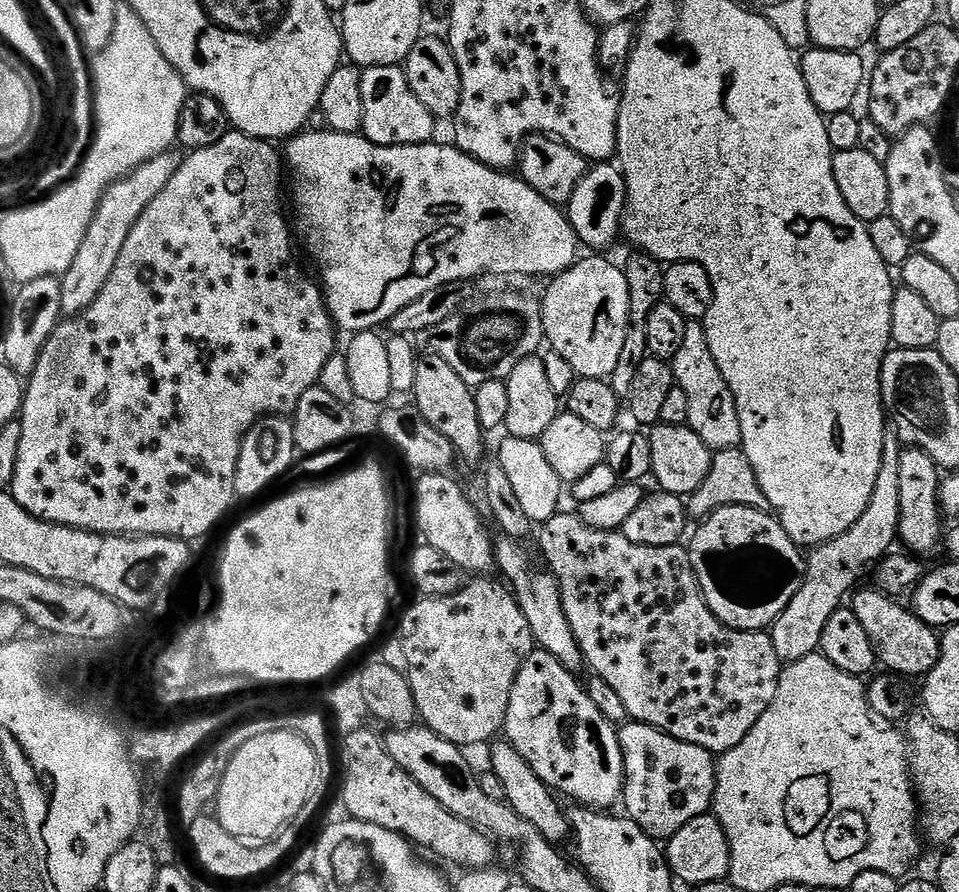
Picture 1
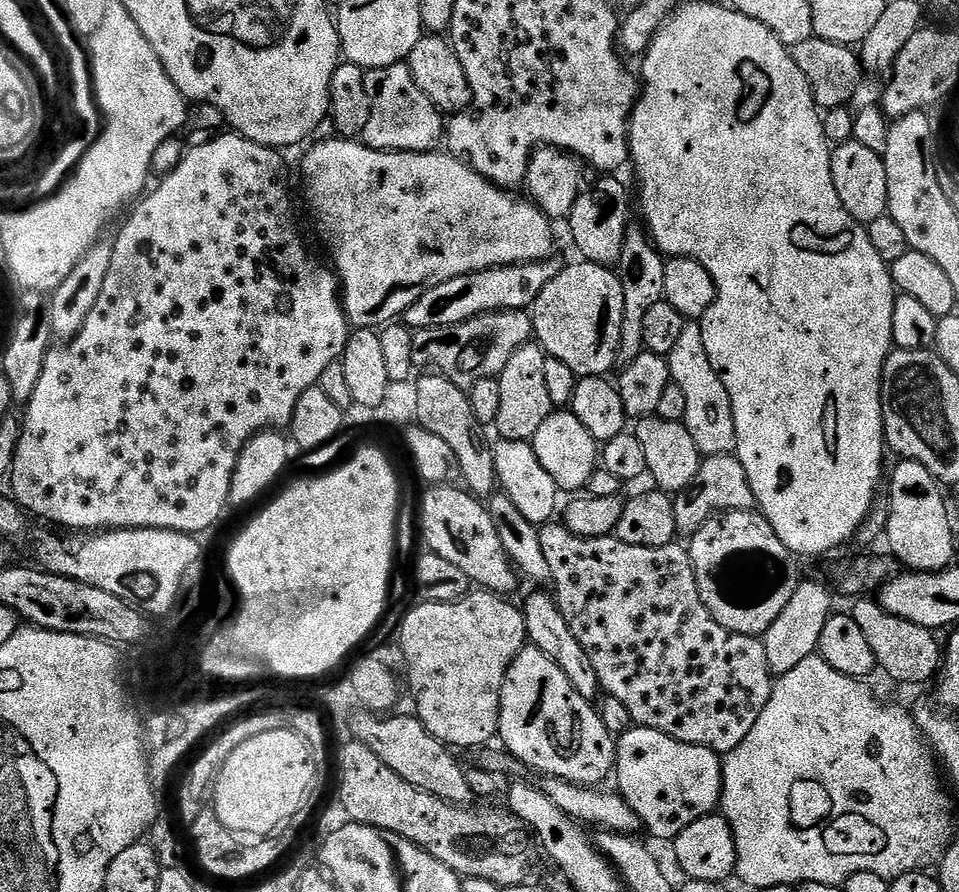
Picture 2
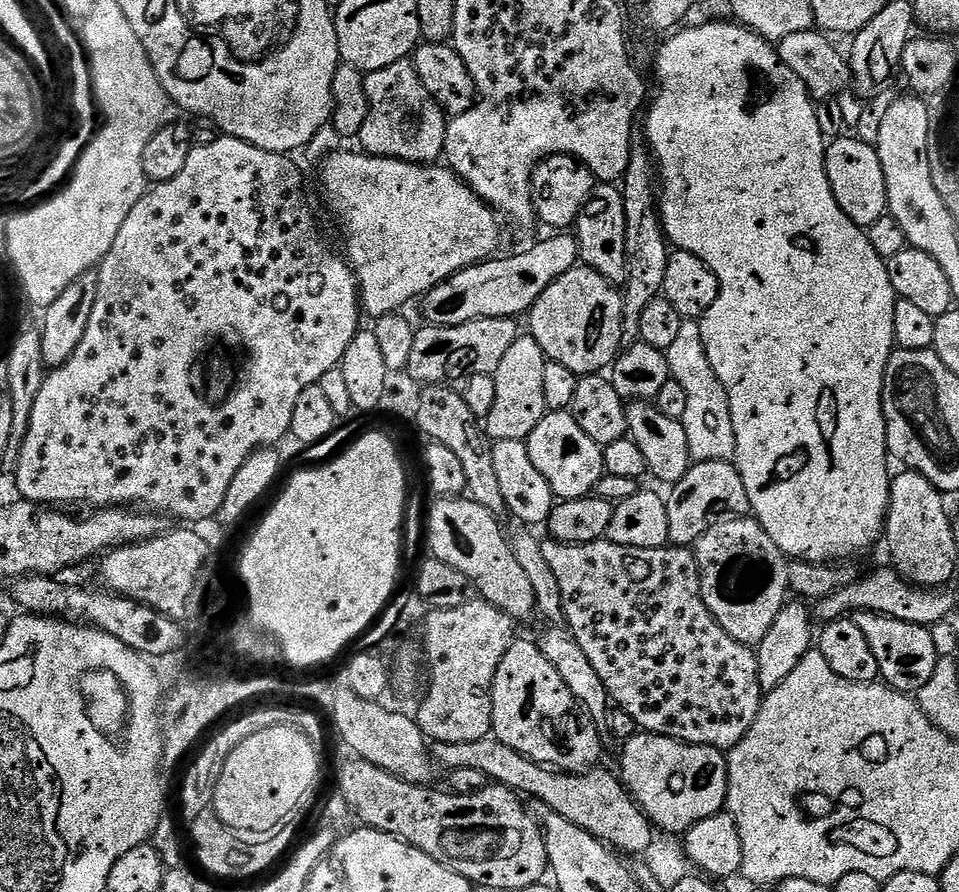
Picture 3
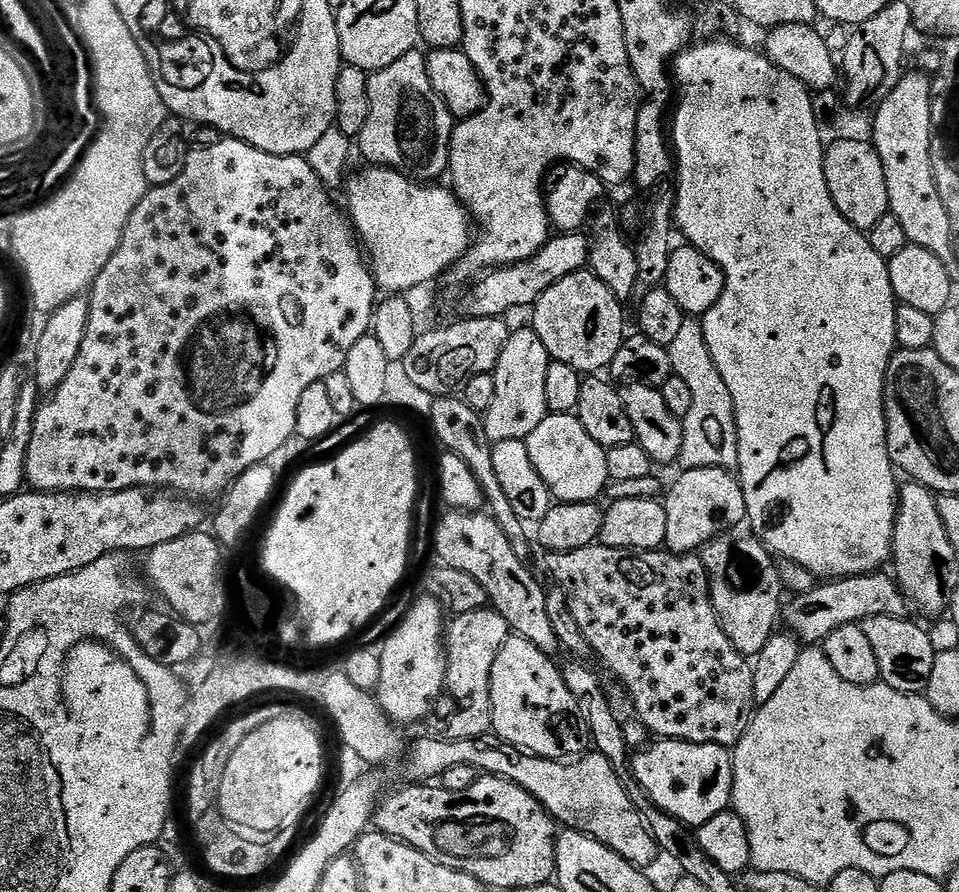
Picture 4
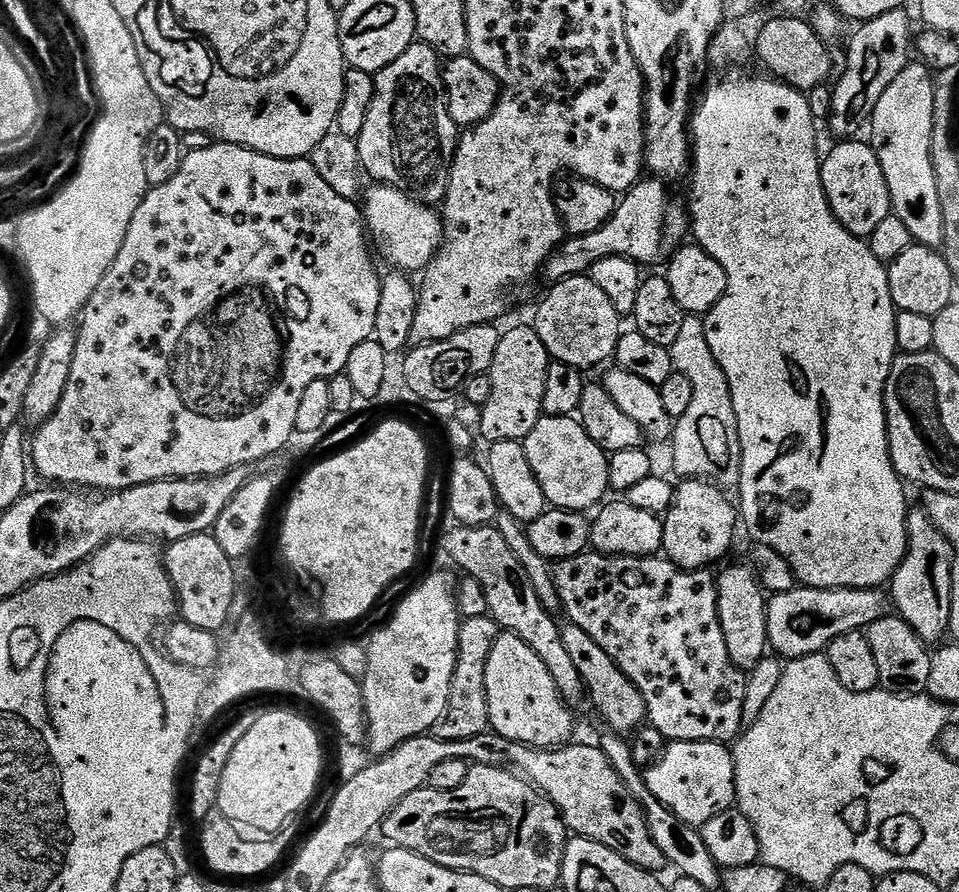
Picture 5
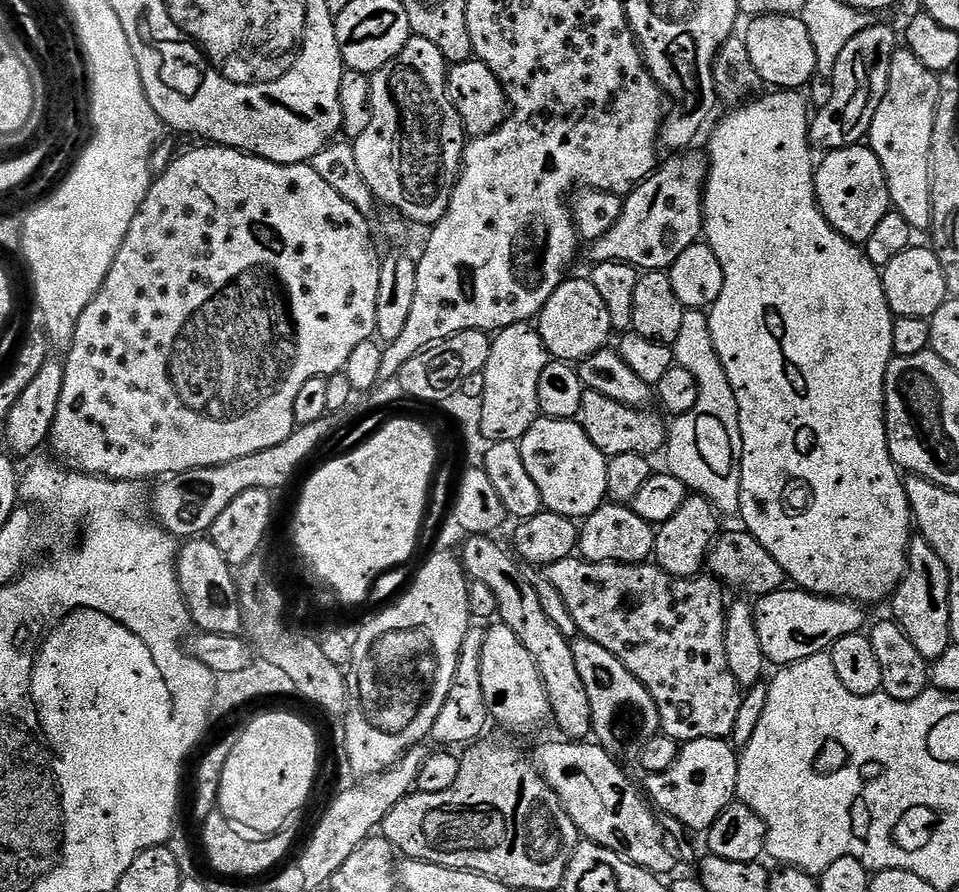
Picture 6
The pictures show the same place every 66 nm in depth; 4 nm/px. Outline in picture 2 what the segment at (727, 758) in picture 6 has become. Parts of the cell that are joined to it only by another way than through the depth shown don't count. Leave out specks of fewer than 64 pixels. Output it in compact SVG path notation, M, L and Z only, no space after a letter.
M634 726L616 740L615 787L638 814L649 837L675 838L690 822L715 813L724 781L721 757L709 748L683 744L658 730Z

